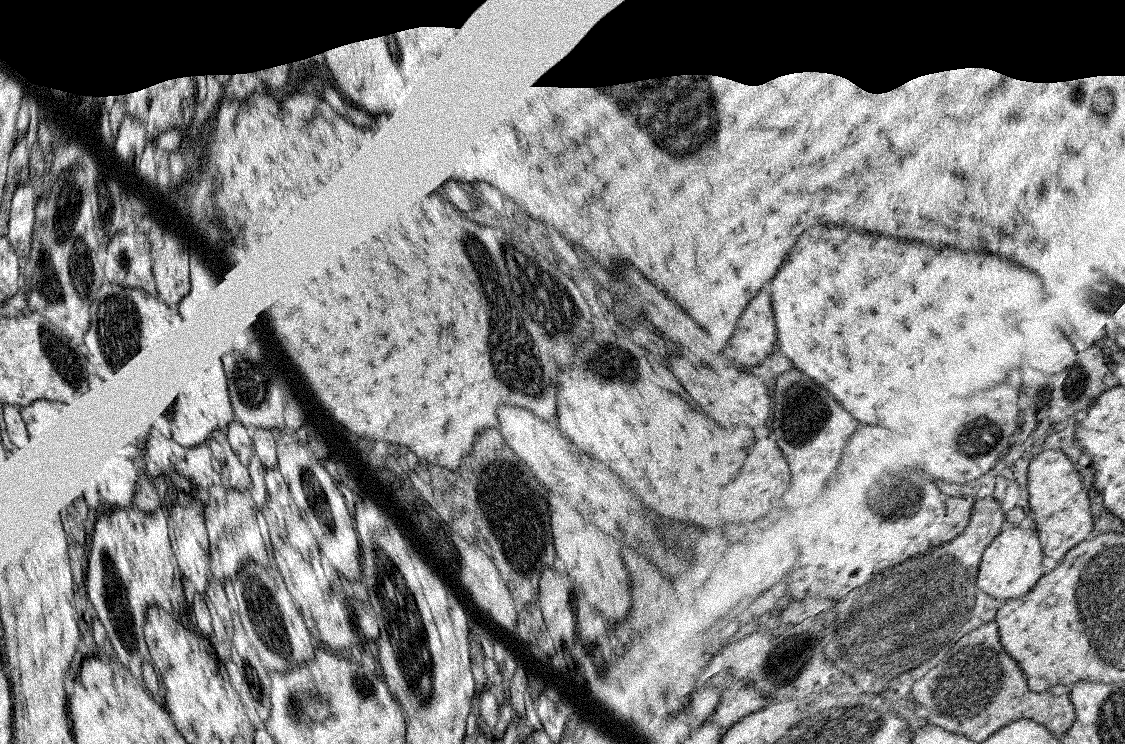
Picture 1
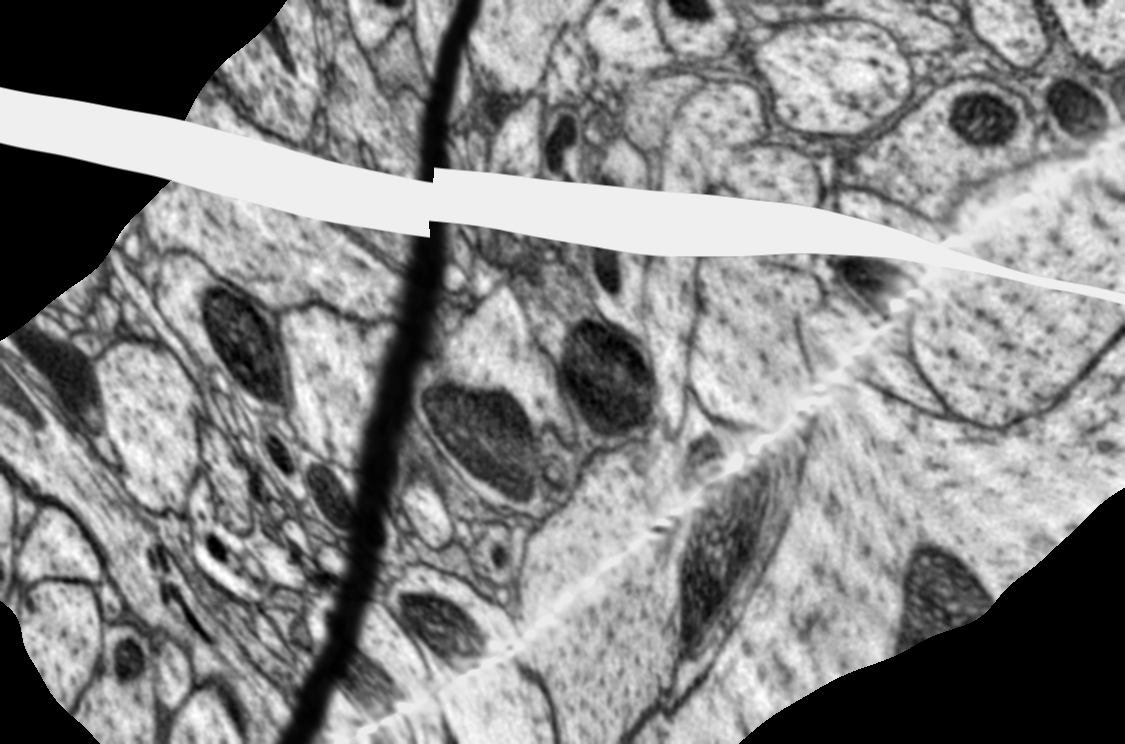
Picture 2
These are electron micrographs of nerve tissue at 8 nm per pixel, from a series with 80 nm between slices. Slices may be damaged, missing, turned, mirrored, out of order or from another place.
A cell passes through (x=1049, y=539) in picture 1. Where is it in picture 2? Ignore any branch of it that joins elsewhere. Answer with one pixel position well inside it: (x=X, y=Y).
(x=1007, y=18)

